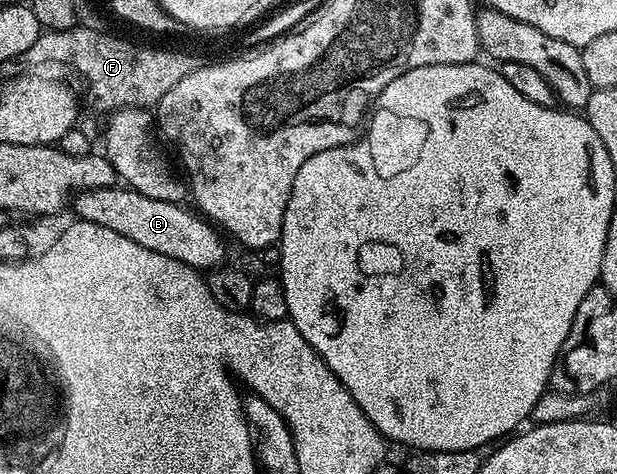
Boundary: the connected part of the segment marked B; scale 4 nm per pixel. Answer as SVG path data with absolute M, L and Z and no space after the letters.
M117 186L79 193L75 197L74 208L75 204L75 215L79 219L94 222L94 226L106 226L106 230L114 230L114 234L122 234L122 238L130 238L130 242L138 242L138 246L146 246L146 250L154 250L154 254L166 254L166 258L174 258L197 270L211 270L225 263L221 233L203 215L197 214L191 207L184 208L183 203L158 202L154 198L146 198L146 194L138 194L127 186Z

